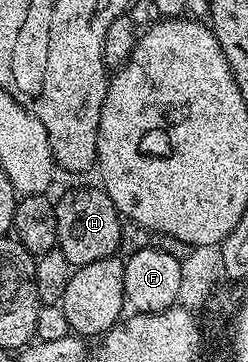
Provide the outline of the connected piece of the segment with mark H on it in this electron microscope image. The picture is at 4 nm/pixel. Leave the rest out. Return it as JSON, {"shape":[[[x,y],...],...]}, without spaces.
{"shape":[[[102,188],[71,189],[60,201],[54,202],[57,215],[58,249],[73,267],[97,263],[97,259],[114,257],[119,253],[119,240],[124,222],[113,199]]]}

